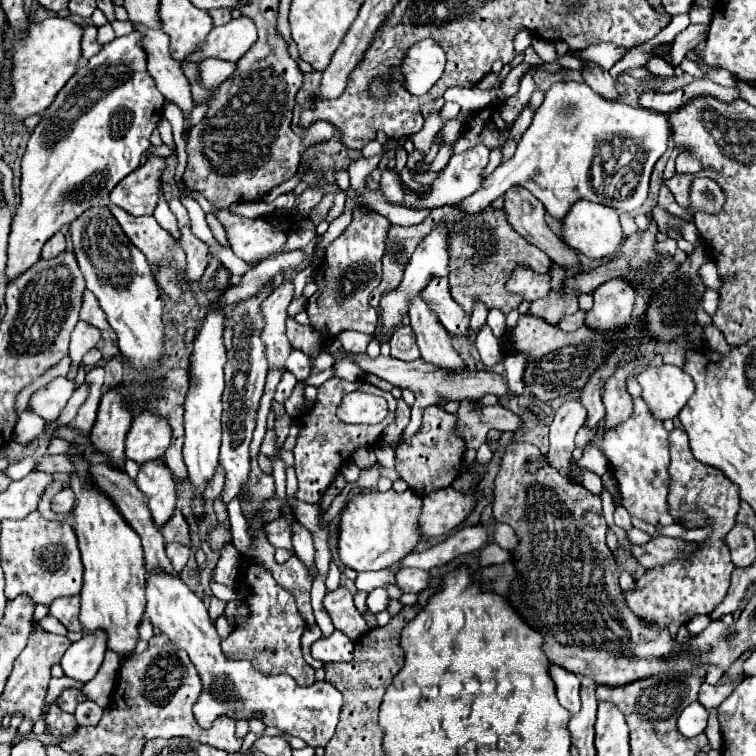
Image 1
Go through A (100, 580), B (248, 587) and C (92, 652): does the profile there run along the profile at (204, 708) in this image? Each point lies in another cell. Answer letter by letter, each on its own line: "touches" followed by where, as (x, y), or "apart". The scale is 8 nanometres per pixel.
A: touches (145, 595)
B: touches (260, 671)
C: apart

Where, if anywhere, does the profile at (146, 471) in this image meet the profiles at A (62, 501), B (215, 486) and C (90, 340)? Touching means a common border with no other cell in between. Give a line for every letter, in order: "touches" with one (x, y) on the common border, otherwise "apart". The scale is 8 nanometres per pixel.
A: apart
B: apart
C: apart

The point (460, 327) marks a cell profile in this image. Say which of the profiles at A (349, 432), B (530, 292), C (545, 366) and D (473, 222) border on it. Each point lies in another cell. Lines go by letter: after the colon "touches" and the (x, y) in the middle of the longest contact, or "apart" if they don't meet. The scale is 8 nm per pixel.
A: apart
B: apart
C: apart
D: touches (459, 304)

